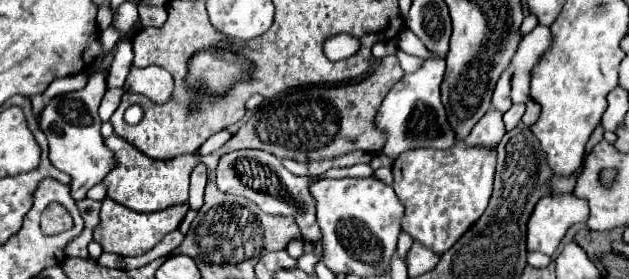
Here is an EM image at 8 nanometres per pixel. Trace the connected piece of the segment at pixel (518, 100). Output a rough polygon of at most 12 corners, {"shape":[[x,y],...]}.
{"shape":[[549,26],[531,30],[513,58],[511,100],[531,100],[529,80],[553,42]]}

